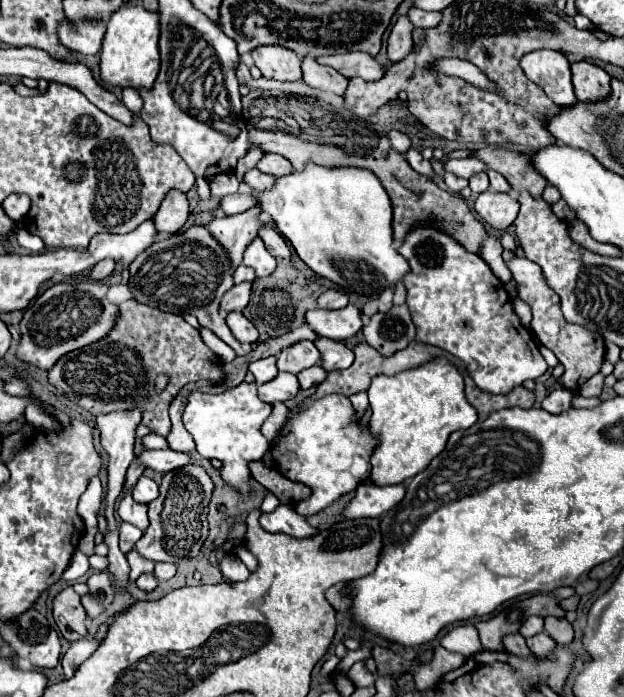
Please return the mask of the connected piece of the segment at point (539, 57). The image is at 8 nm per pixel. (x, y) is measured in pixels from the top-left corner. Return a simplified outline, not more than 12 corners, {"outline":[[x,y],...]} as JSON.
{"outline":[[532,51],[520,65],[558,105],[578,101],[560,51]]}

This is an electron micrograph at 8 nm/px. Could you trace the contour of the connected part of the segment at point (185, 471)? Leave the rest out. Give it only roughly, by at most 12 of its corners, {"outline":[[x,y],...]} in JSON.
{"outline":[[200,465],[164,473],[144,535],[120,549],[150,561],[198,557],[214,483]]}

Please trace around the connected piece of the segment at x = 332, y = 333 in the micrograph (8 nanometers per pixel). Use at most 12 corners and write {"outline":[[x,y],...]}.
{"outline":[[354,305],[310,309],[306,323],[318,337],[344,341],[362,327]]}

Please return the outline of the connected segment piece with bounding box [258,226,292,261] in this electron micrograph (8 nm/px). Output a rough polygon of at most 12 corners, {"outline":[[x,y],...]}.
{"outline":[[262,227],[260,239],[276,259],[292,257],[288,241],[274,229]]}

